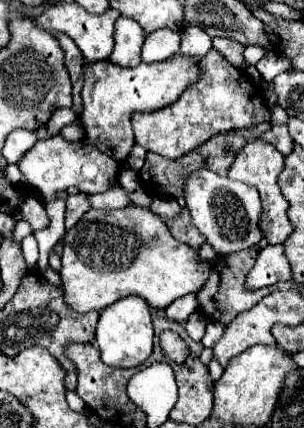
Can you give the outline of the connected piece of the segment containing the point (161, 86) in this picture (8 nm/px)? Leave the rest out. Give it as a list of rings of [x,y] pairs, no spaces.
[[[175,54],[175,58],[157,64],[141,62],[135,68],[121,68],[117,64],[111,64],[109,60],[101,60],[85,64],[83,74],[83,112],[79,120],[85,128],[85,138],[89,144],[103,150],[105,154],[111,154],[111,158],[121,164],[123,160],[127,160],[135,144],[131,116],[135,112],[155,112],[173,104],[189,86],[189,82],[195,82],[195,78],[199,76],[199,68],[193,58]]]

